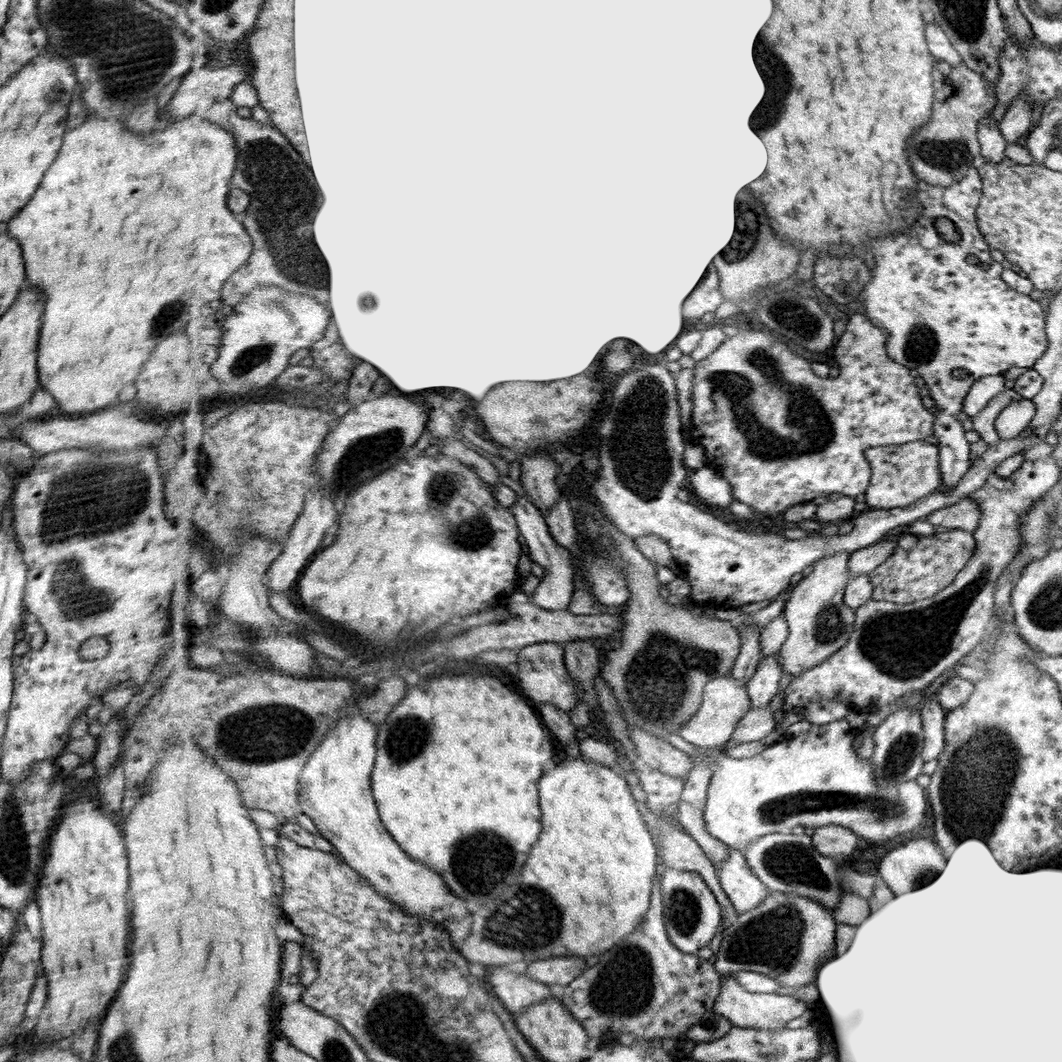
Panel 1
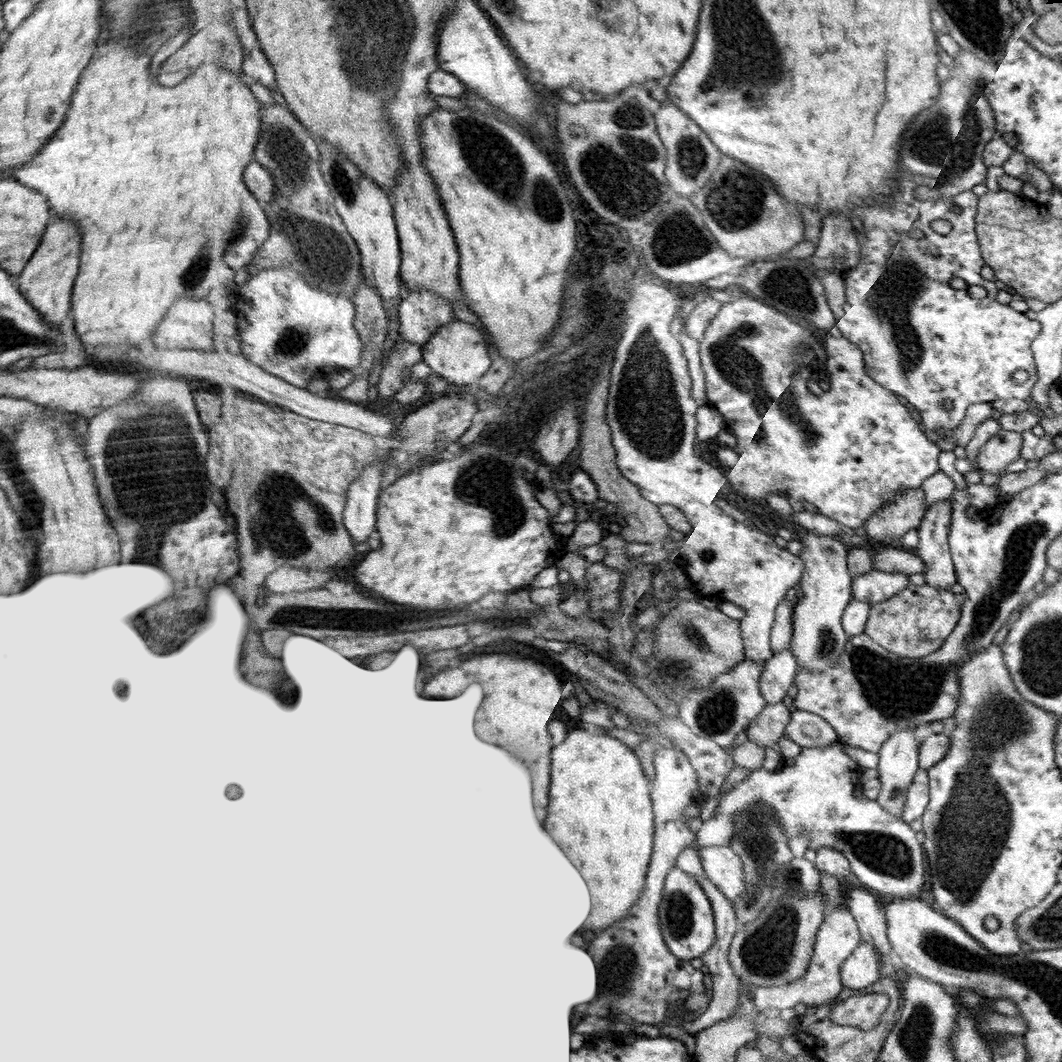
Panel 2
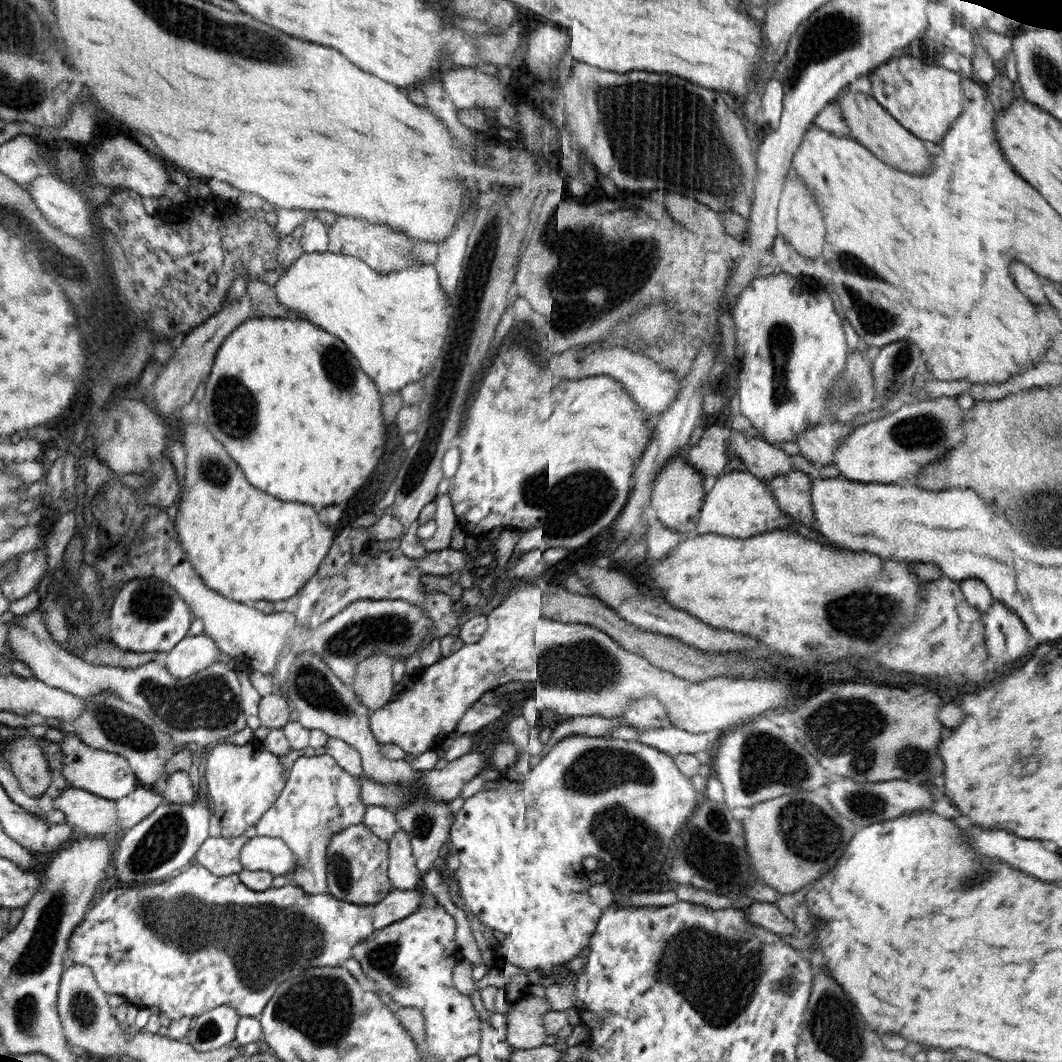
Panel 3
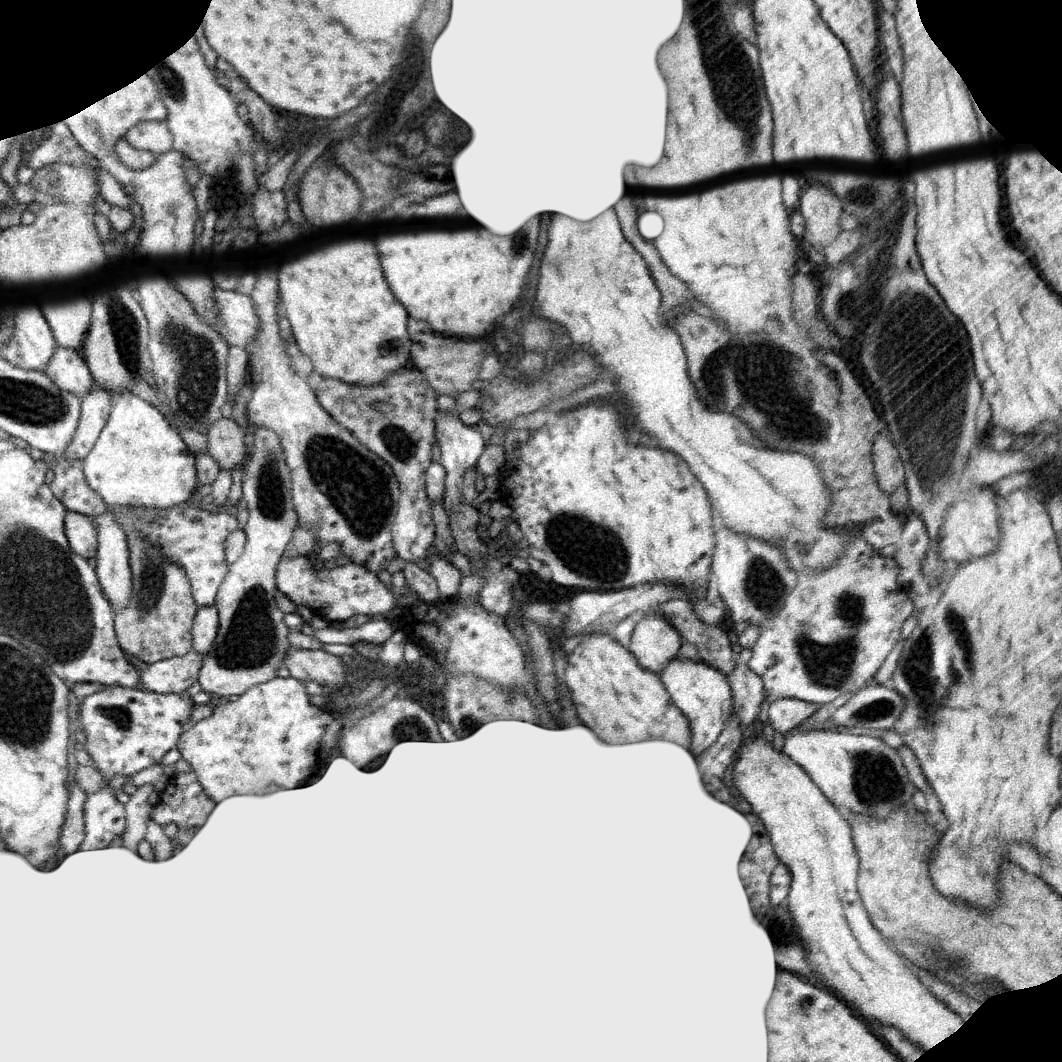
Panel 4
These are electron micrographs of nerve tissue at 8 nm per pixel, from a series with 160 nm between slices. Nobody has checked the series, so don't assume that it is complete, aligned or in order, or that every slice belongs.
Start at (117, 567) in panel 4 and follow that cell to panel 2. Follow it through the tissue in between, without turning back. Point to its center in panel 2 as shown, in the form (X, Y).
(898, 758)

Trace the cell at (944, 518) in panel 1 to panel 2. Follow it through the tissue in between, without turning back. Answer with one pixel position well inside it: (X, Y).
(899, 561)

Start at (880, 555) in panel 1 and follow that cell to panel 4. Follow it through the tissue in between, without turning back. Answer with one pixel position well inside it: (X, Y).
(168, 675)

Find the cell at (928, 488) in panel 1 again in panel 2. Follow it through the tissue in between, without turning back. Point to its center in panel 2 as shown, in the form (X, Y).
(904, 514)

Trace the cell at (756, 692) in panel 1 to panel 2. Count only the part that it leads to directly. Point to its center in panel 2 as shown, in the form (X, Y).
(778, 672)

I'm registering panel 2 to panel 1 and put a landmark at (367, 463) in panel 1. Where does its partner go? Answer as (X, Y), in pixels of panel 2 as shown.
(400, 482)

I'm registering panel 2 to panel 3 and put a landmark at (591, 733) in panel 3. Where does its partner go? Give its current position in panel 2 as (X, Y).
(709, 382)

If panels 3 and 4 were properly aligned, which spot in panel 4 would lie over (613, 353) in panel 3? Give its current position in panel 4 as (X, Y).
(721, 467)

